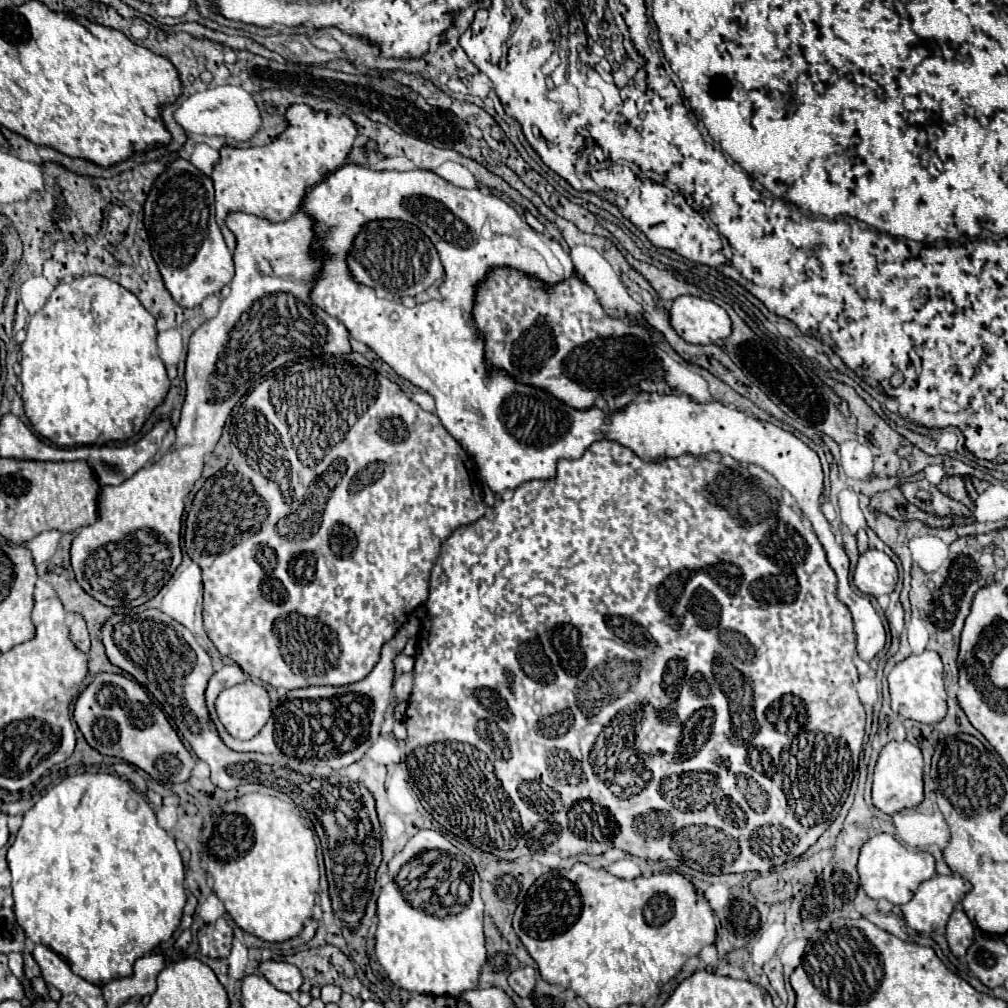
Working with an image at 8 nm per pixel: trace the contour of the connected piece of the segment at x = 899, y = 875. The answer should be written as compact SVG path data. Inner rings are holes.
M878 833L870 837L858 857L858 873L860 885L864 887L866 895L872 899L888 899L894 905L908 903L908 891L916 891L918 885L936 875L934 857L926 851L910 851L906 849L894 835Z

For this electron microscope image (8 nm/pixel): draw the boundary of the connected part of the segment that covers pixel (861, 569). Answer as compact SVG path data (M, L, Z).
M868 549L860 555L854 569L854 585L866 595L888 595L894 591L898 571L894 561L878 549Z

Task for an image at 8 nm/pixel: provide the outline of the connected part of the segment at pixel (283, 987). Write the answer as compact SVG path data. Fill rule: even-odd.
M264 961L258 963L258 973L264 975L276 989L296 995L302 985L302 973L290 965L290 963L276 963L276 961Z

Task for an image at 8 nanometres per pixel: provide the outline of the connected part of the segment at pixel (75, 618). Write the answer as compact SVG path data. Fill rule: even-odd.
M74 613L72 615L72 621L70 621L70 637L74 641L74 645L88 653L90 651L90 635L88 635L88 629L86 629L86 621L80 613Z

